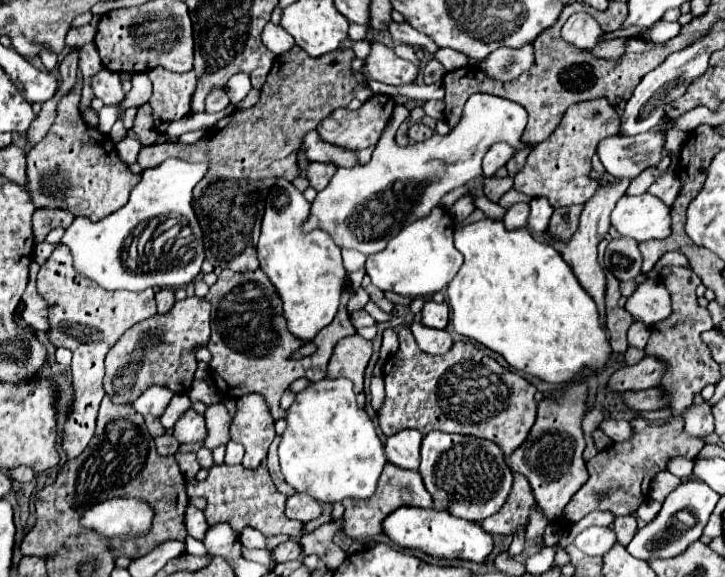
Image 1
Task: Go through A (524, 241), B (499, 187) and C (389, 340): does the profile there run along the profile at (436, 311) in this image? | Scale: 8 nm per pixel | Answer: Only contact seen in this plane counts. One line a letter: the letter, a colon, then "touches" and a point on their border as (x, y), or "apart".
A: touches (448, 309)
B: apart
C: apart

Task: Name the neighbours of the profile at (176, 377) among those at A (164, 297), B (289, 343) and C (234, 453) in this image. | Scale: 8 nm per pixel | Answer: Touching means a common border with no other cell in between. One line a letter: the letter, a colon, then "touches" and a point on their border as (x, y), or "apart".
A: touches (168, 311)
B: touches (210, 319)
C: apart

